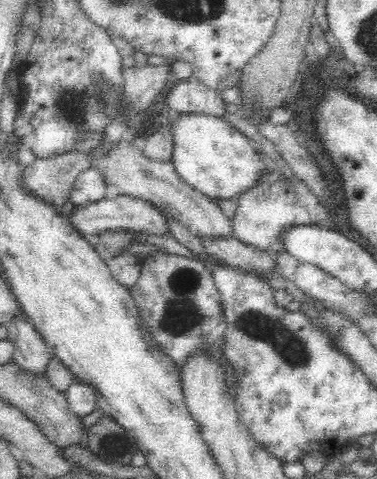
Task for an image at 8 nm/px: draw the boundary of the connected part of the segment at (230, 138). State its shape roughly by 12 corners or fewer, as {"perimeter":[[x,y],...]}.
{"perimeter":[[183,115],[173,165],[191,187],[238,200],[273,175],[223,118]]}

